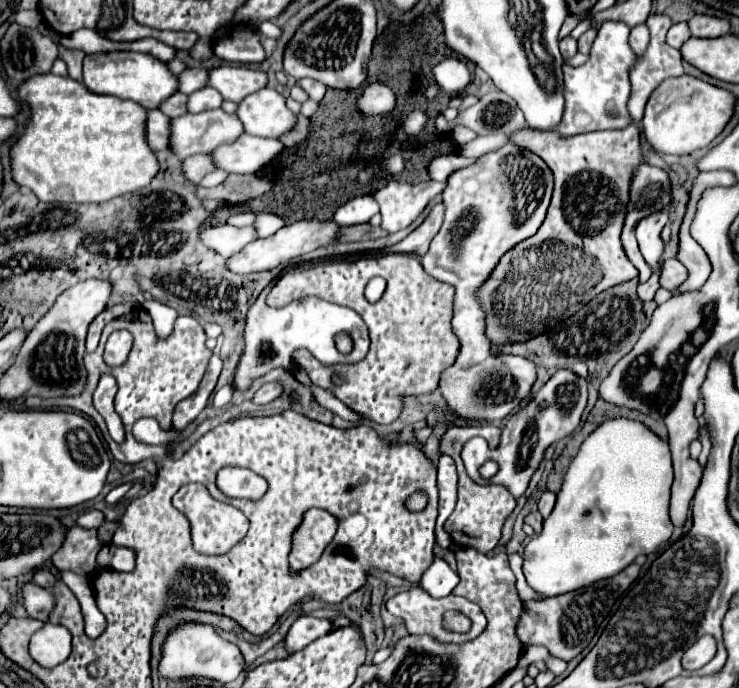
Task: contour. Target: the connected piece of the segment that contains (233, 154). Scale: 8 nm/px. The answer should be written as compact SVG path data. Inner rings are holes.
M244 133L236 143L220 145L212 151L214 163L228 173L258 173L280 157L284 143L278 139L264 139Z

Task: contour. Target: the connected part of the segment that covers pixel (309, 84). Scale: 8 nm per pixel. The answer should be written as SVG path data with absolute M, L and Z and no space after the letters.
M302 79L300 81L300 87L310 95L310 99L314 99L314 101L322 101L322 97L324 97L324 93L326 93L326 89L328 87L324 87L320 81L312 81L312 79Z

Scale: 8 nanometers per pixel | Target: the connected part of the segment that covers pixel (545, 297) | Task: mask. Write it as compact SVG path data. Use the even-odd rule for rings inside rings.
M632 123L620 131L574 137L562 137L556 131L522 129L512 133L510 139L540 155L552 169L556 185L546 221L538 233L510 249L480 291L488 315L488 337L494 345L530 339L544 327L570 317L574 309L586 305L600 291L638 275L622 249L620 235L630 201L630 181L634 169L644 163L640 129ZM556 243L564 247L556 247ZM566 247L576 247L574 259L572 249ZM582 259L594 265L582 265Z

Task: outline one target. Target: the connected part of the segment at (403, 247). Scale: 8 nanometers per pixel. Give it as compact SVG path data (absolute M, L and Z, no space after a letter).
M438 203L438 205L434 205L434 209L426 217L426 221L416 231L412 231L404 241L400 241L384 251L386 253L416 253L416 255L423 256L428 251L434 235L442 227L442 217L444 217L444 205Z

